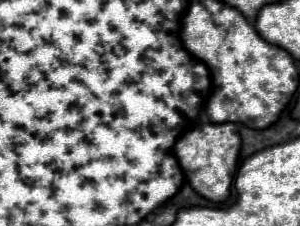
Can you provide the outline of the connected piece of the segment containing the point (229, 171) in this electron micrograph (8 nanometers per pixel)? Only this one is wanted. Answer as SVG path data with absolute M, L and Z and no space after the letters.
M233 123L223 125L199 125L189 129L185 135L179 137L179 141L173 147L175 157L189 181L189 185L205 199L213 203L223 203L231 195L233 177L237 173L239 163L239 151L241 151L241 137Z

